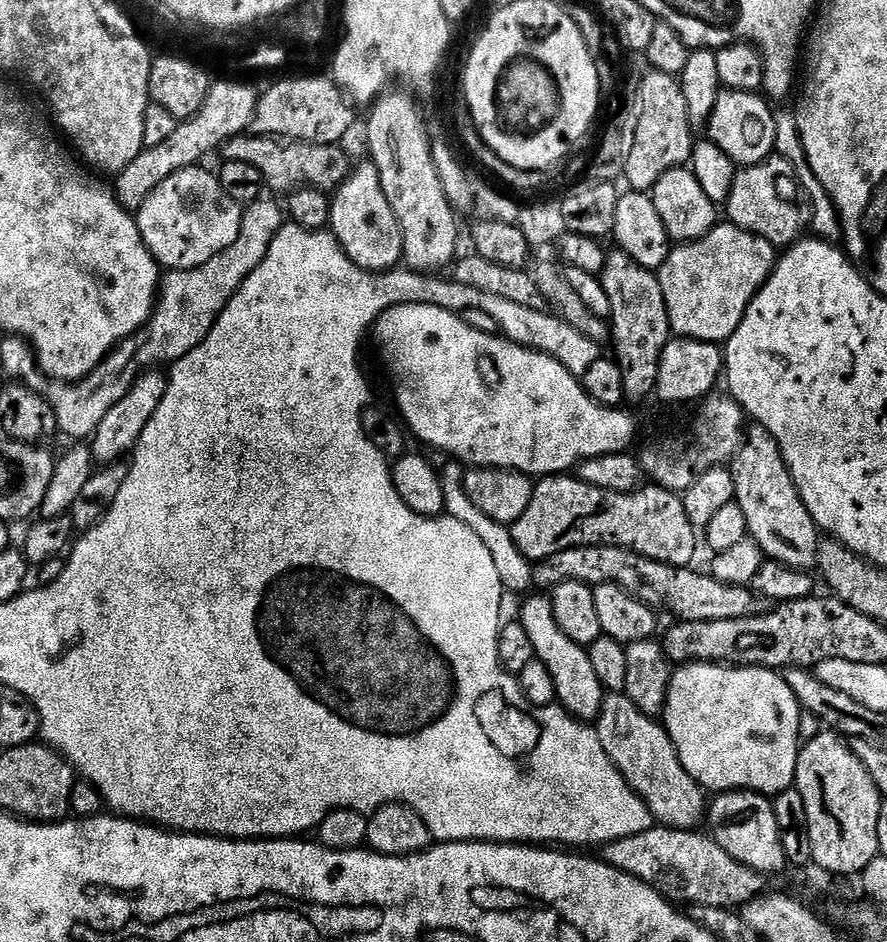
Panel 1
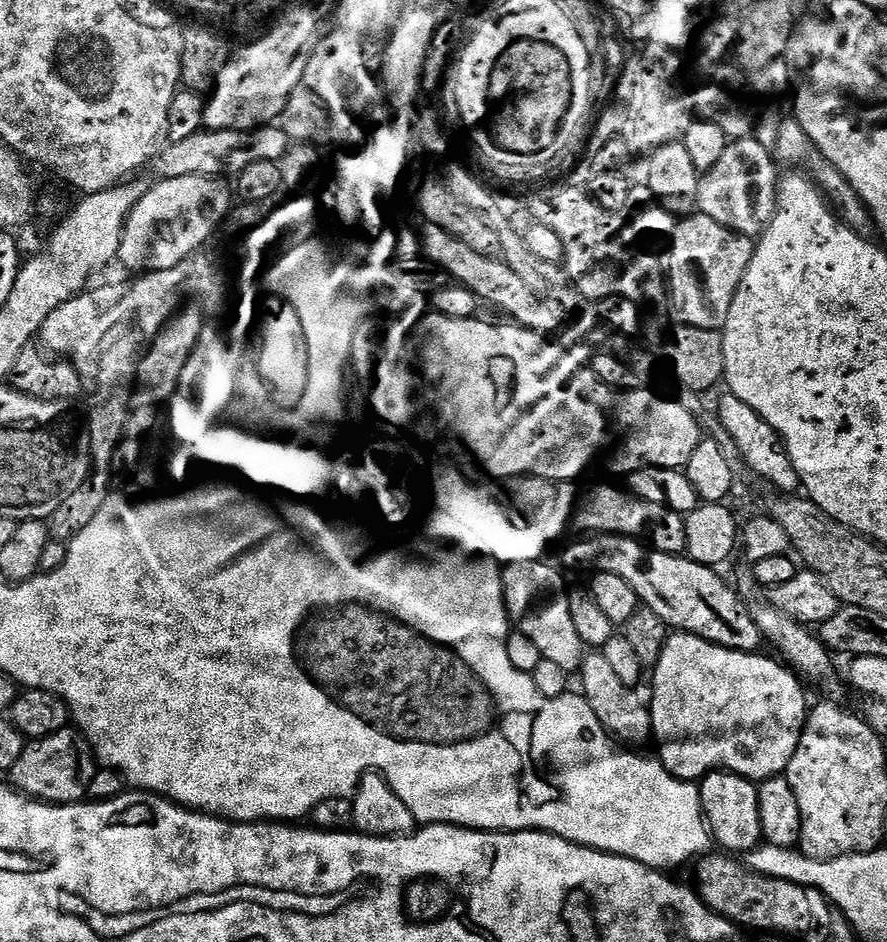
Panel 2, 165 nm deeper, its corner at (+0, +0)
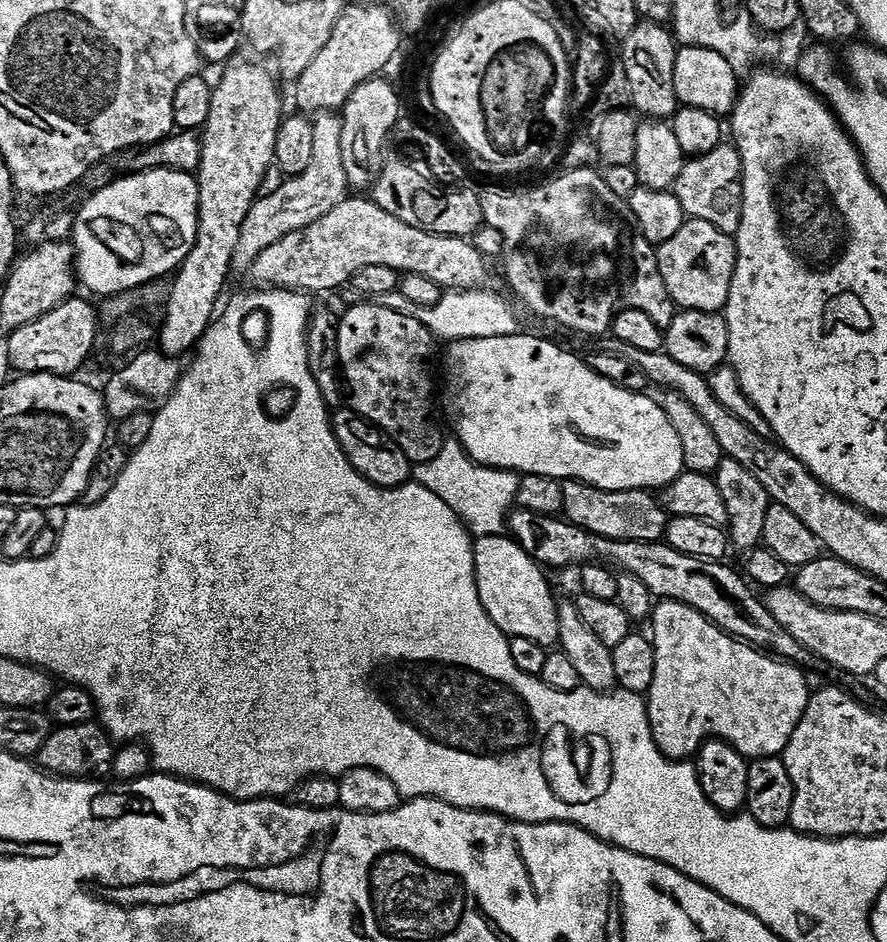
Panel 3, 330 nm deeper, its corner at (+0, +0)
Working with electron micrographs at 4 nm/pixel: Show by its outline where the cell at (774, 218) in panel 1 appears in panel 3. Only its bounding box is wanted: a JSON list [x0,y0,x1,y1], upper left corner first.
[674,142,744,234]

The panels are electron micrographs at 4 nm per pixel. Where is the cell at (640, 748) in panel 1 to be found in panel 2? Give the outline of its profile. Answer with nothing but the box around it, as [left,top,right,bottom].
[578,650,653,746]

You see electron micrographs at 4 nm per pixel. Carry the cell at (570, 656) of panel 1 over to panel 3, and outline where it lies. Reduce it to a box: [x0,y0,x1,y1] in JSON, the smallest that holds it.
[475,535,560,649]

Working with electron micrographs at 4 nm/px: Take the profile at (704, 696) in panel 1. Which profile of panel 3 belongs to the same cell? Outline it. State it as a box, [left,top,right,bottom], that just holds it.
[646,600,810,762]

